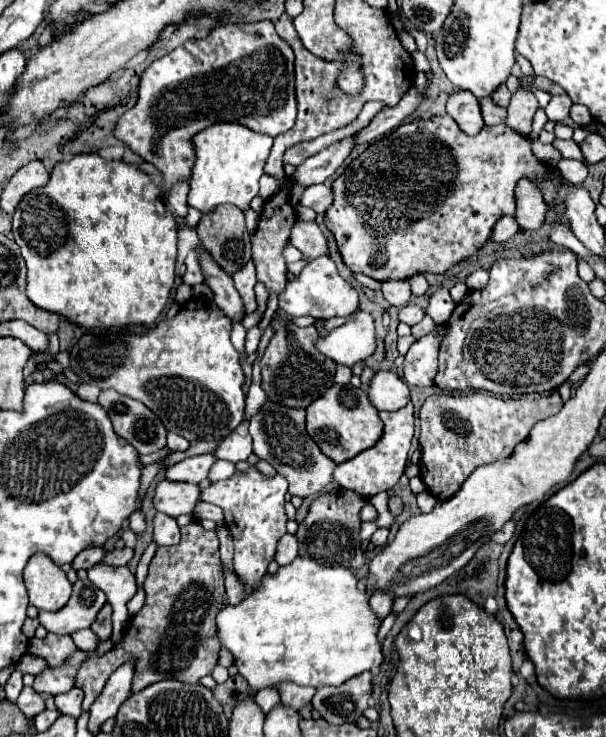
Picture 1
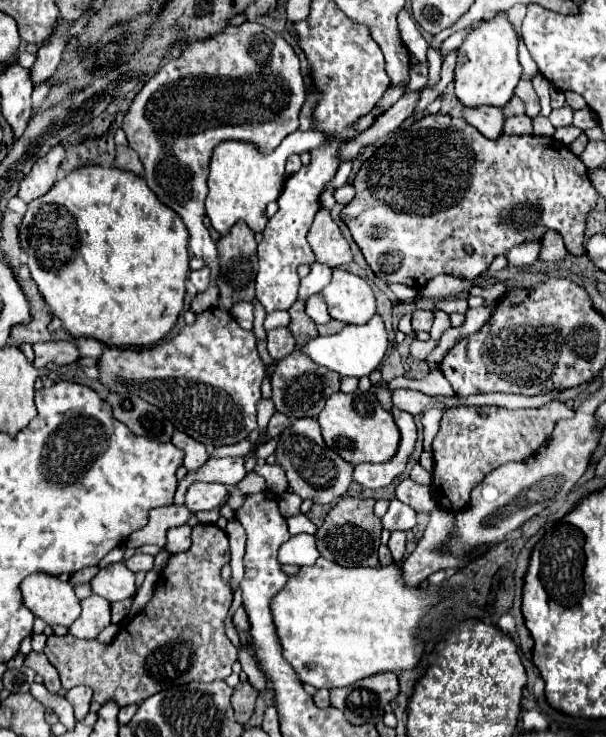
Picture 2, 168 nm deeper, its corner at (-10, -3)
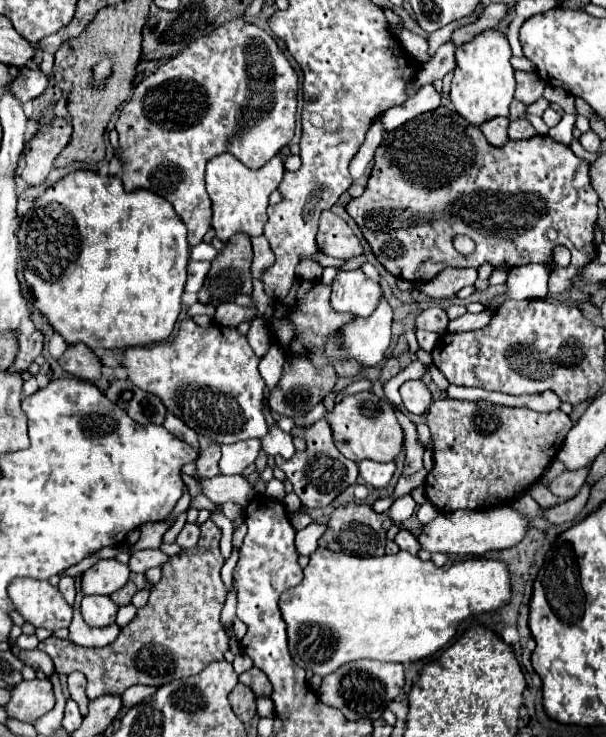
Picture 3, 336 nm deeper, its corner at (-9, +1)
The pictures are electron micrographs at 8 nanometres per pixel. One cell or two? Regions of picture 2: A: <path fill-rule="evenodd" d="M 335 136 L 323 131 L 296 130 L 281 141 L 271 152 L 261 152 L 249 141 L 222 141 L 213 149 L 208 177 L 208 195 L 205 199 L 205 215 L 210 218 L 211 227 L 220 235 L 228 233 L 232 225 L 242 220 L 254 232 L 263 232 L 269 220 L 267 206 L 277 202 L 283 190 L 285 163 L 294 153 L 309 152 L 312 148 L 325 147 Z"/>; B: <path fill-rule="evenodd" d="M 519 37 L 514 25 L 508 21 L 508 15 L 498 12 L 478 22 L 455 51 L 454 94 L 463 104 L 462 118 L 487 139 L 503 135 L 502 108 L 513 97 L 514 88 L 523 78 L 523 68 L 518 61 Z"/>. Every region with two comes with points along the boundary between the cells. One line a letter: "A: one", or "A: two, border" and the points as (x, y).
A: one
B: two, border (463, 106), (475, 107), (479, 104), (488, 104), (501, 108)

